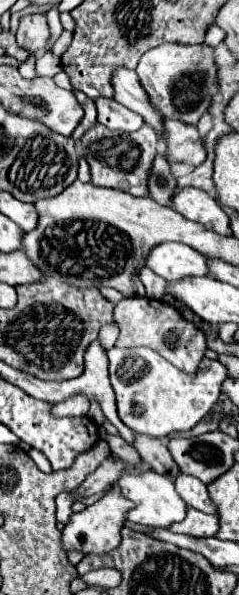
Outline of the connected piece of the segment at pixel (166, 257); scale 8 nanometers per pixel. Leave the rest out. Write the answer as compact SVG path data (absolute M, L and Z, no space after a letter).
M164 243L152 249L146 267L166 281L180 281L186 277L208 277L208 263L202 253L192 251L184 243Z

